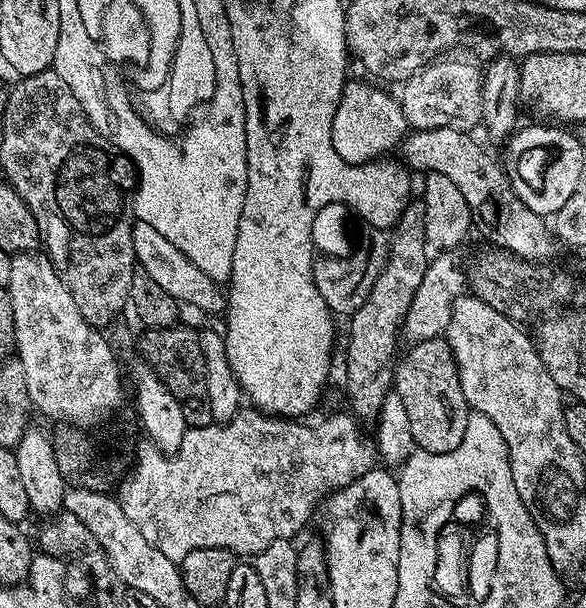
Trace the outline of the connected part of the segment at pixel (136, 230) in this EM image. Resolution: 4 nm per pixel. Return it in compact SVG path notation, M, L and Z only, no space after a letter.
M140 221L133 223L132 248L135 263L141 270L148 272L148 276L152 276L152 280L156 280L156 284L160 284L160 288L164 288L164 292L168 292L175 302L183 307L195 306L206 314L221 315L225 311L226 294L223 287L204 276L204 272L200 272L200 268L196 268L196 264L192 264L192 260L188 260L180 248L176 248L176 244L168 244L168 240L164 240L164 236L160 236L152 224Z

